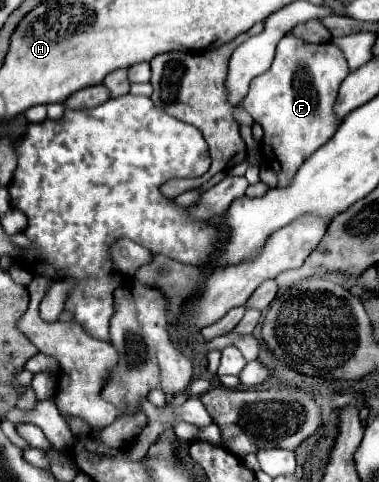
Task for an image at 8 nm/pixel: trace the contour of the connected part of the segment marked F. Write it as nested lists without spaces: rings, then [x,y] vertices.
[[[288,32],[276,46],[272,66],[252,80],[242,106],[264,128],[264,162],[276,172],[280,186],[286,186],[302,162],[336,132],[338,122],[332,106],[338,86],[346,76],[348,66],[344,52],[334,42],[310,44]]]

